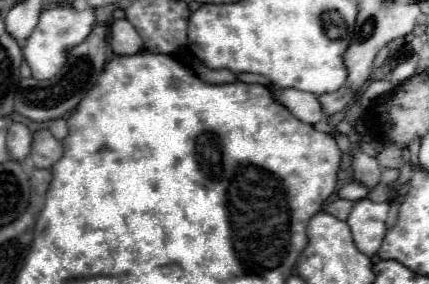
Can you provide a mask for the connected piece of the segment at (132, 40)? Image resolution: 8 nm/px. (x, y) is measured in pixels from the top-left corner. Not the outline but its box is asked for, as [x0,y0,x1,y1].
[109,19,139,55]

